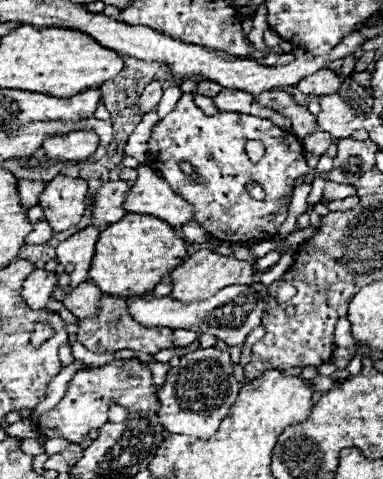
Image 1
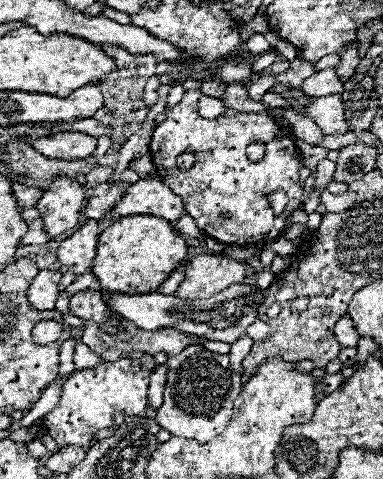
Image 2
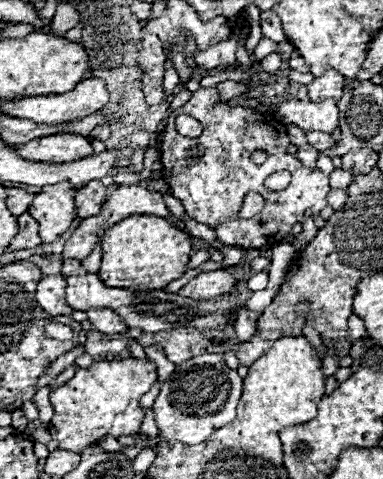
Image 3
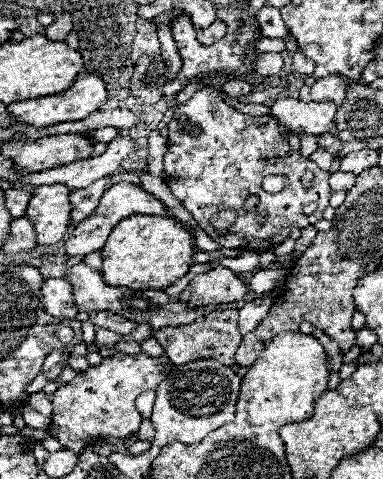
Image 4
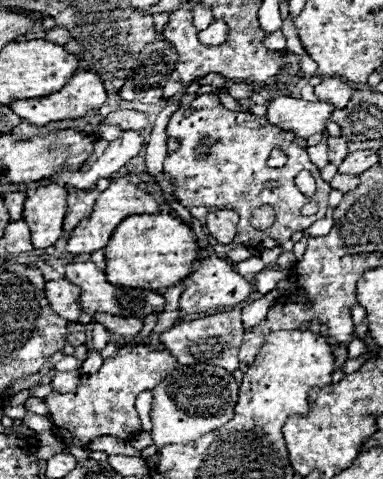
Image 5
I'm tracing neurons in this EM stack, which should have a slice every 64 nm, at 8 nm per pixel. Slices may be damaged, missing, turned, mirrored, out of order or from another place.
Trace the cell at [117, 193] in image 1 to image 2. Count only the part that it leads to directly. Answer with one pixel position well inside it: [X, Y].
[107, 196]

